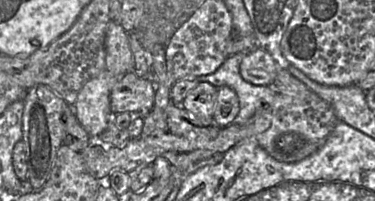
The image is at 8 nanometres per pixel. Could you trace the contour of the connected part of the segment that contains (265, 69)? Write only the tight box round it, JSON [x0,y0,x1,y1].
[240,48,280,85]

